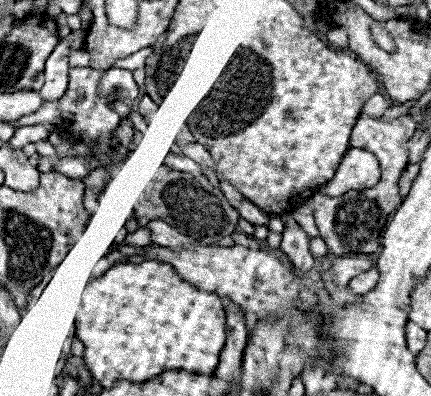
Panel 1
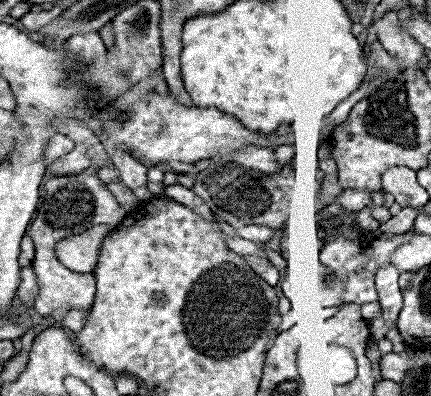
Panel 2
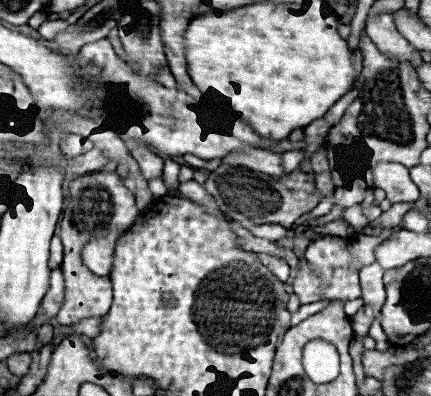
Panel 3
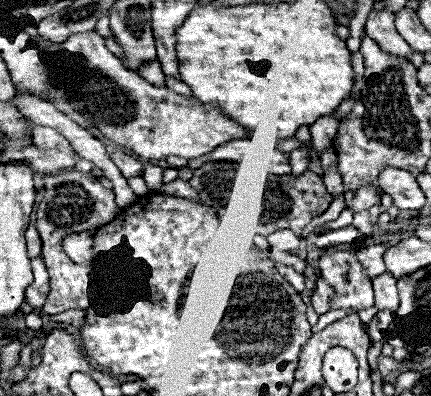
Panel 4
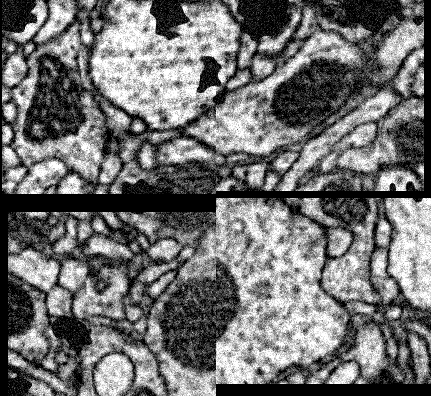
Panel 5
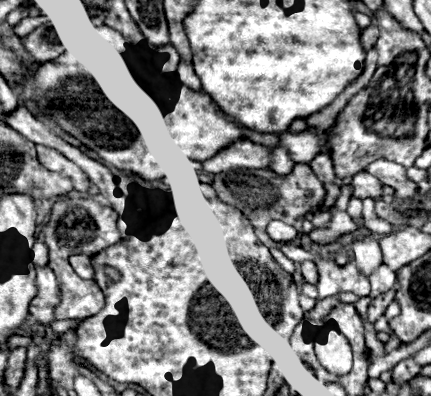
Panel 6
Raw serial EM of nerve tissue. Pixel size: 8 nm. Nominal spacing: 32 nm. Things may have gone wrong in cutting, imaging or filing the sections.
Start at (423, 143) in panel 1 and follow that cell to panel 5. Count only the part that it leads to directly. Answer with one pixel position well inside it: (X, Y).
(387, 289)

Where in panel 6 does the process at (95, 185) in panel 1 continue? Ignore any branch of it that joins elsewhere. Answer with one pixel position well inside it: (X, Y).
(322, 165)

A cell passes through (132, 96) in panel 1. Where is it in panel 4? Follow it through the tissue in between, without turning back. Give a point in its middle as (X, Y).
(320, 299)

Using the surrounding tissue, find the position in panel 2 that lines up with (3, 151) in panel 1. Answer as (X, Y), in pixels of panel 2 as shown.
(420, 203)

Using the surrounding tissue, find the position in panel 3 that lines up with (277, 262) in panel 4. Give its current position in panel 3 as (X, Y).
(262, 253)

